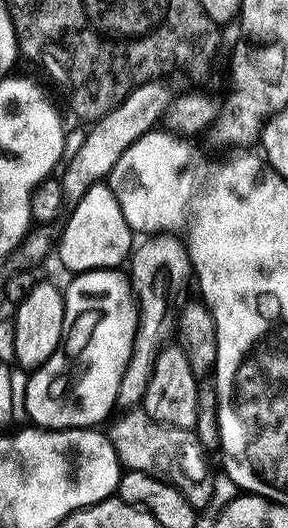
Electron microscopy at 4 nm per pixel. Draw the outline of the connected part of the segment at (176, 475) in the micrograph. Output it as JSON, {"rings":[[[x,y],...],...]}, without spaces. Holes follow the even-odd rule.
{"rings":[[[136,408],[120,413],[120,418],[109,429],[109,437],[113,448],[119,457],[119,465],[124,471],[140,470],[146,474],[158,472],[165,476],[166,481],[176,486],[193,504],[197,512],[211,502],[211,493],[215,490],[215,482],[211,479],[211,470],[207,466],[194,466],[191,462],[199,462],[205,454],[205,448],[199,443],[199,438],[189,430],[176,426],[166,426],[149,417],[142,408]],[[179,462],[187,462],[182,466]]]}

